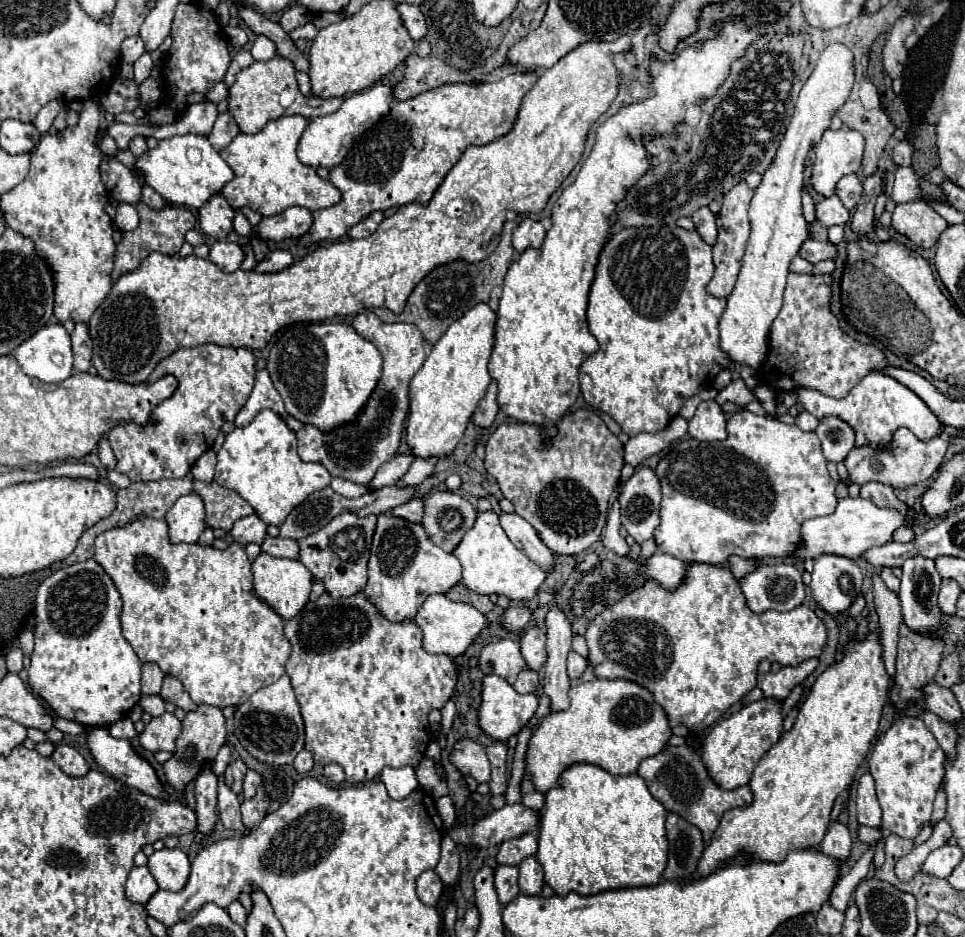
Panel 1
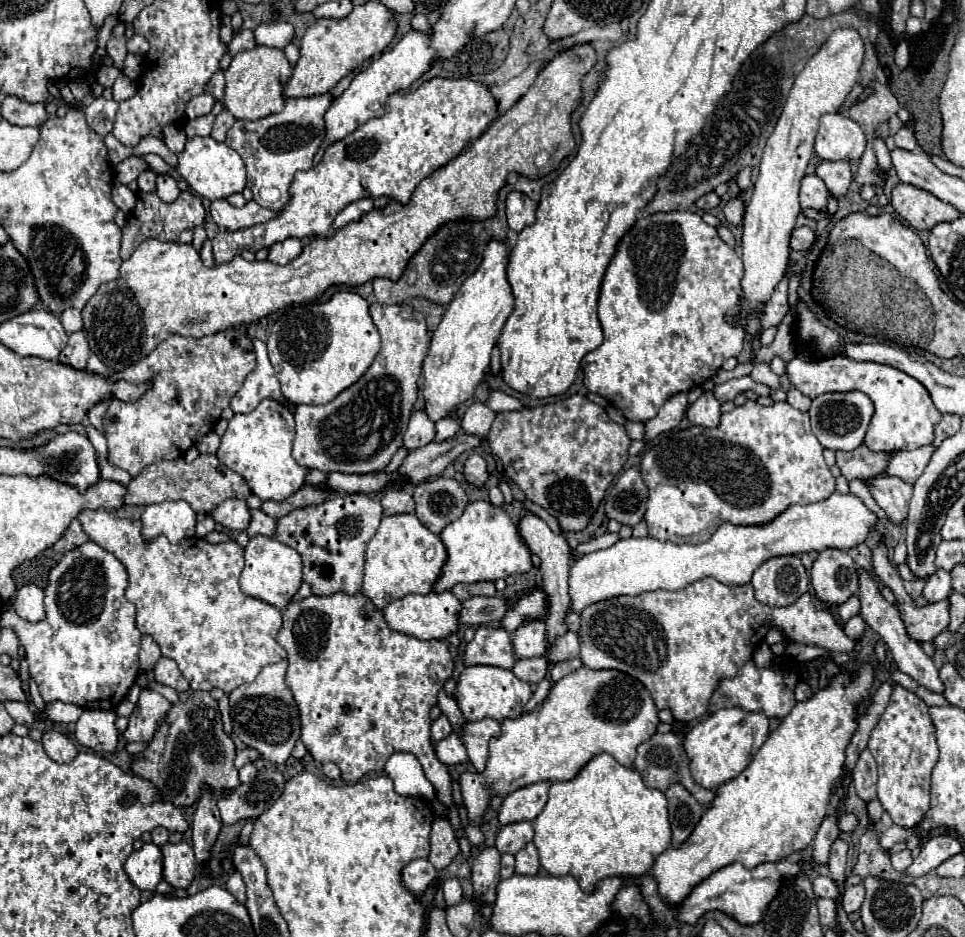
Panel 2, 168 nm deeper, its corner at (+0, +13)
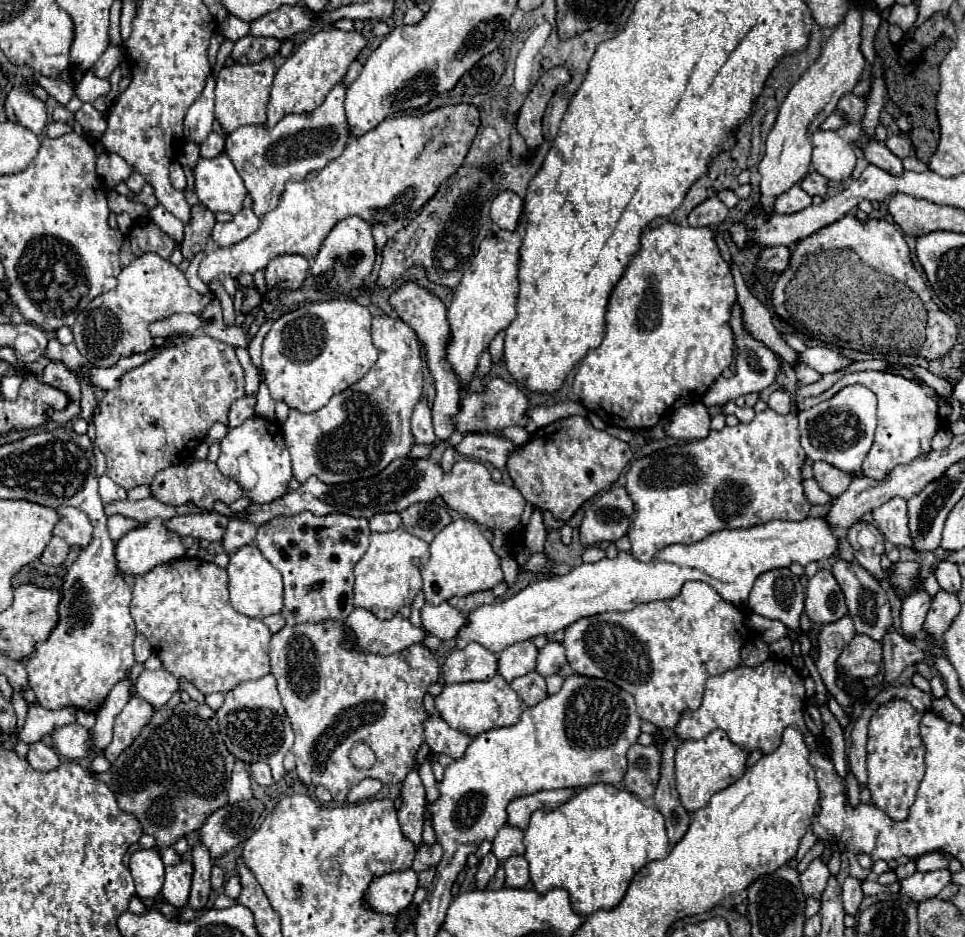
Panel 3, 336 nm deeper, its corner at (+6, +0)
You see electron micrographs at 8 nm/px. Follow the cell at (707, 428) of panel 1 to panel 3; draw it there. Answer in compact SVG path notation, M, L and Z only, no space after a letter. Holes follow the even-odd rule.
M690 403L690 405L680 407L678 411L672 413L672 421L666 427L666 433L668 433L668 437L674 437L674 439L704 439L704 437L708 437L710 415L708 415L706 407L702 403Z

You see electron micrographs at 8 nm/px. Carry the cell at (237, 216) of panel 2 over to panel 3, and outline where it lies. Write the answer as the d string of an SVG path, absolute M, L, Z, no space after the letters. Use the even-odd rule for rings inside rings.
M242 209L240 213L234 215L232 221L228 223L216 223L212 229L212 239L220 247L230 247L248 235L252 235L260 227L260 219L254 215L252 209Z

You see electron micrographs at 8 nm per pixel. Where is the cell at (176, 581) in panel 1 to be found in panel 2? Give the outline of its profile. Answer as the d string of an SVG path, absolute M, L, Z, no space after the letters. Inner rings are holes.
M104 508L82 510L78 514L78 522L90 540L118 556L128 568L130 586L126 590L126 598L138 608L138 630L142 634L150 634L158 642L162 656L176 660L192 690L220 688L224 694L230 694L234 688L254 680L264 666L286 658L286 650L276 642L276 634L282 626L282 612L276 606L242 594L238 578L244 568L244 550L234 540L208 544L202 538L186 538L180 544L170 544L166 536L158 536L146 544L142 540L140 522L116 518Z

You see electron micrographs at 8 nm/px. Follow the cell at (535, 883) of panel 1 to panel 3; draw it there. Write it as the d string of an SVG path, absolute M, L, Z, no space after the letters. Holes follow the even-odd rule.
M514 855L504 861L506 871L506 887L526 887L530 883L530 869L528 861L522 855Z

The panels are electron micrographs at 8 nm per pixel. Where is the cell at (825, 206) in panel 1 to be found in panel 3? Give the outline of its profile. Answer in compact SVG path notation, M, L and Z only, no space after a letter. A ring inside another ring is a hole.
M794 185L792 189L788 189L786 193L782 193L776 199L774 209L776 209L776 213L796 213L810 205L812 205L812 197L808 193L804 193L804 189L800 189L800 185Z

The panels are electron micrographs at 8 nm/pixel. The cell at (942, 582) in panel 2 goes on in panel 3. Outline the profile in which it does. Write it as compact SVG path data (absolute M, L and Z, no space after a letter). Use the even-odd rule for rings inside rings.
M924 589L908 595L902 603L902 629L908 637L914 637L922 631L922 623L926 619L926 613L930 609L932 595Z

